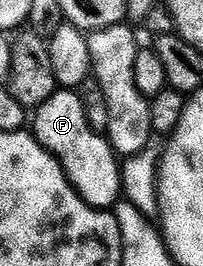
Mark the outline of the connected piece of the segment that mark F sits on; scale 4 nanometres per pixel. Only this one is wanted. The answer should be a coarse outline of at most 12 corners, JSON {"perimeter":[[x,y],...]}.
{"perimeter":[[57,91],[33,132],[79,198],[121,201],[121,161],[84,98]]}

